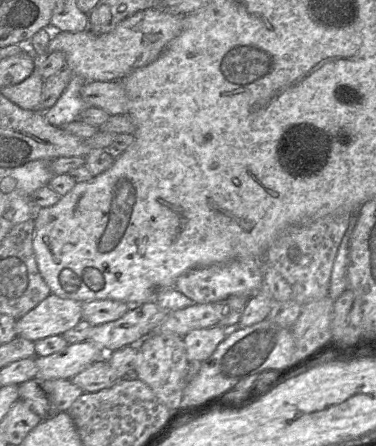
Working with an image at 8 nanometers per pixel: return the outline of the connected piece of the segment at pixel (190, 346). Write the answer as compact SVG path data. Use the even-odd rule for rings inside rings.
M219 325L190 331L183 337L188 362L209 359L225 338L226 330Z

